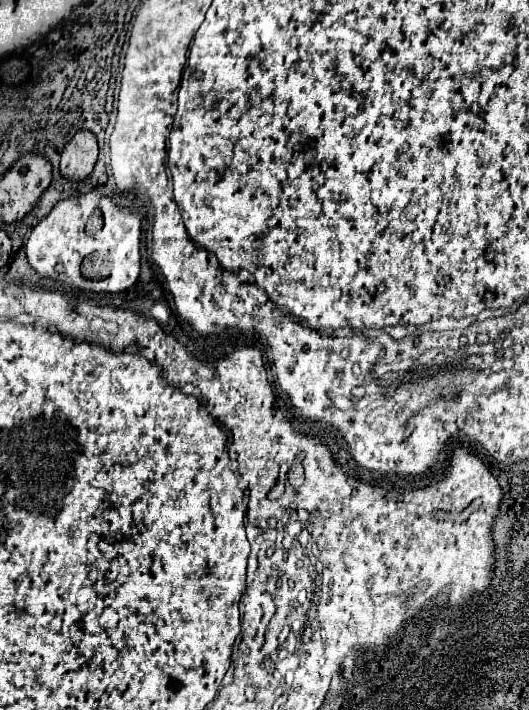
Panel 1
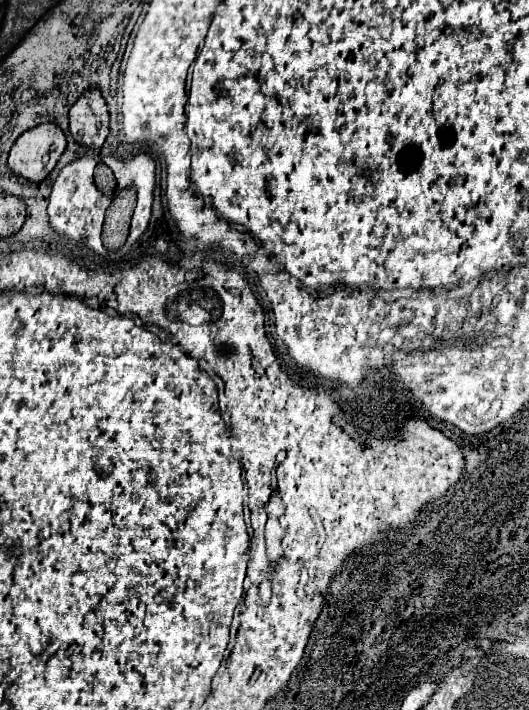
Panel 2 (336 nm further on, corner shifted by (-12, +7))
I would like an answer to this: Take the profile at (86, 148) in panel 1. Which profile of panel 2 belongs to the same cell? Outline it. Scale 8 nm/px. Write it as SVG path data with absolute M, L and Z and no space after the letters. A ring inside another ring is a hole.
M98 89L86 91L70 109L70 133L88 147L100 149L108 135L108 109Z

